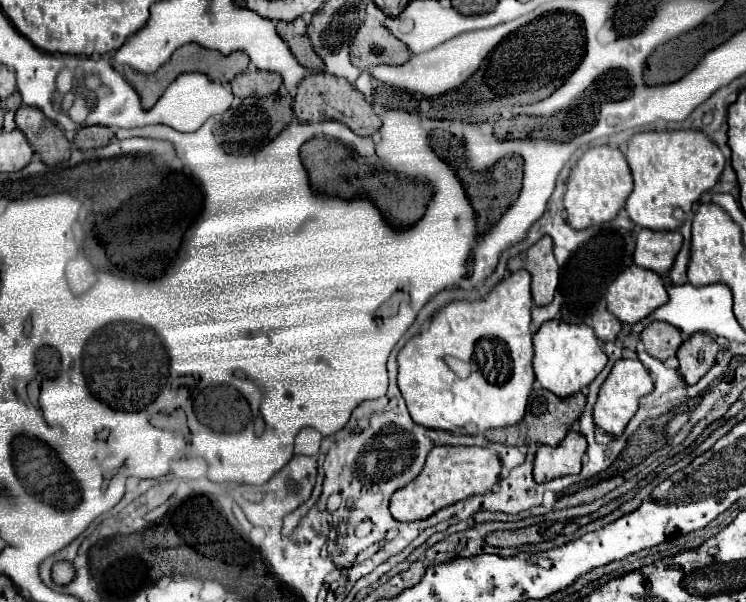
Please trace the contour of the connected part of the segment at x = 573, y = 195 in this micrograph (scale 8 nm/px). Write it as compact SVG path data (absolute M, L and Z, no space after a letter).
M610 145L588 149L584 157L572 167L566 187L568 189L564 195L564 209L572 229L586 229L594 223L604 223L614 219L616 213L624 207L630 191L634 189L626 157L618 147Z

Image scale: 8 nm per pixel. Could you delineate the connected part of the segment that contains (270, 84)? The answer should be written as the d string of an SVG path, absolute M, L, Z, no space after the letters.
M244 71L232 79L232 93L236 97L266 97L280 89L282 77L268 71Z

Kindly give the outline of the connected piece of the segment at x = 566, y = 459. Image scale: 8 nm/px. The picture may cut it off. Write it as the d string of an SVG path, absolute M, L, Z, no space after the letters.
M570 431L556 447L538 445L534 457L536 483L544 483L562 475L580 473L584 453L586 453L586 439L582 433L576 431Z

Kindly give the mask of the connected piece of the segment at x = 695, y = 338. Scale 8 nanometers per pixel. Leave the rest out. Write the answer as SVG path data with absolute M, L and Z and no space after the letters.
M694 333L678 349L680 373L688 385L702 379L716 361L718 343L708 333Z

